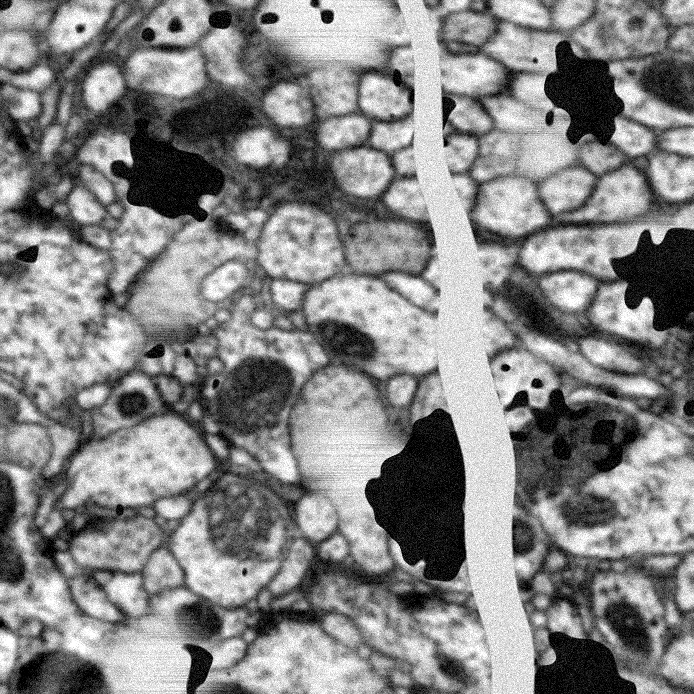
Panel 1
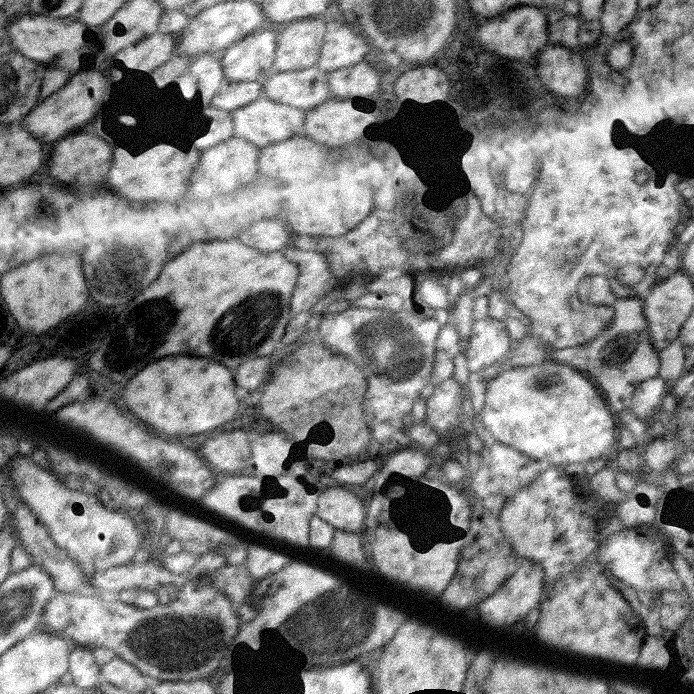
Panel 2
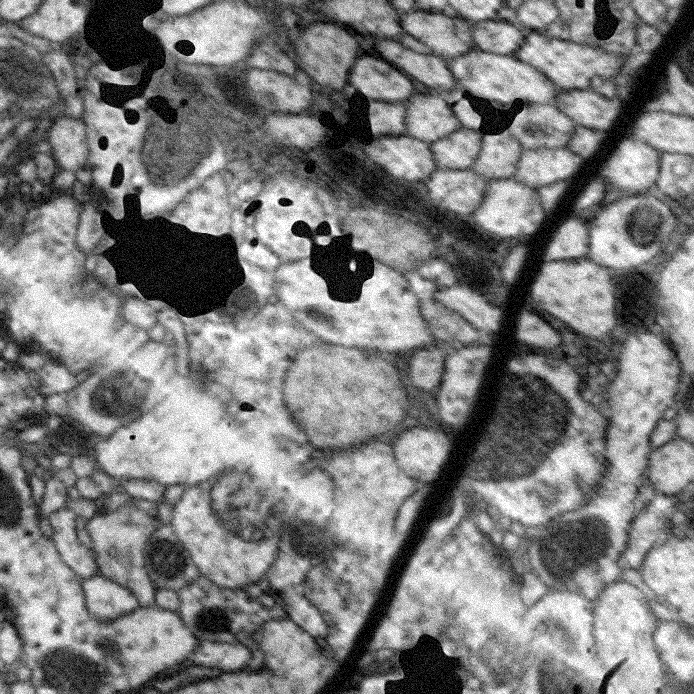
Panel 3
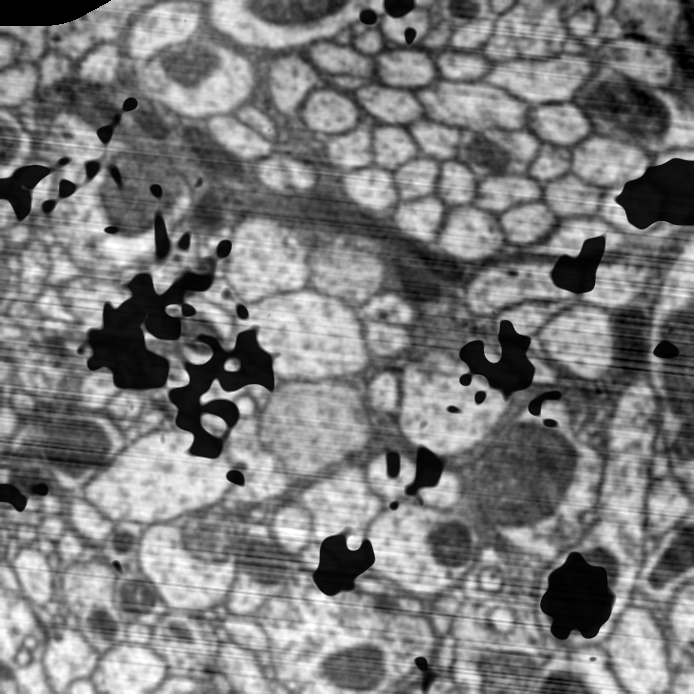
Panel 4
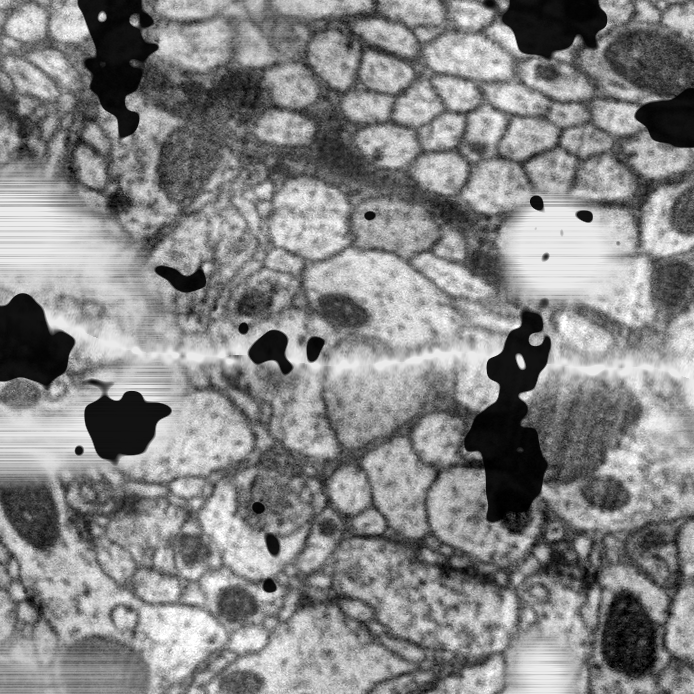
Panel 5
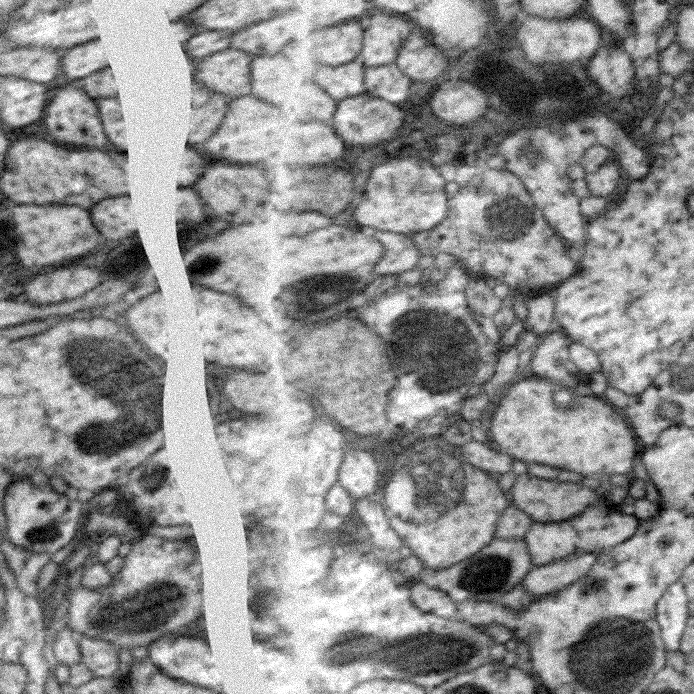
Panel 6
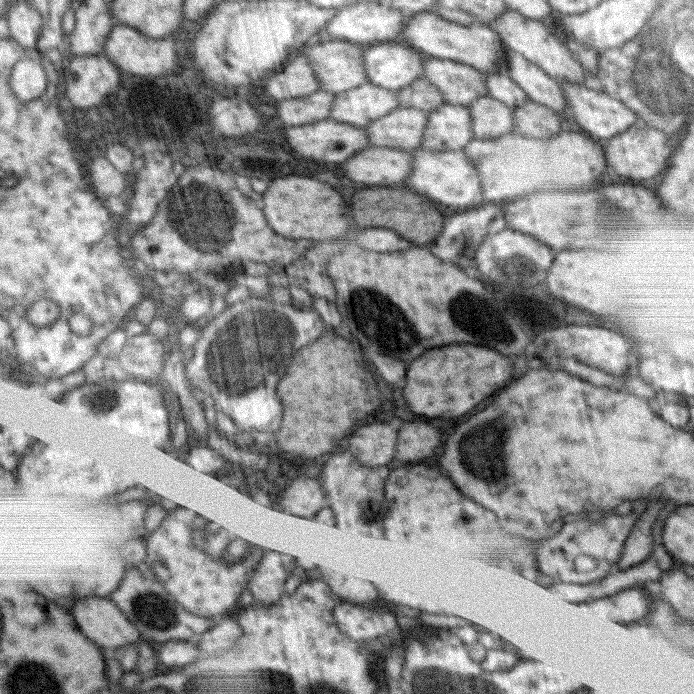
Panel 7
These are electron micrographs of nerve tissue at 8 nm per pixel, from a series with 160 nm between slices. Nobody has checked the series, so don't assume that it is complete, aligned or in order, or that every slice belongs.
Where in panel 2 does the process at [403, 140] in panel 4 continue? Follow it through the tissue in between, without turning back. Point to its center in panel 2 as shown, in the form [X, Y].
[306, 89]

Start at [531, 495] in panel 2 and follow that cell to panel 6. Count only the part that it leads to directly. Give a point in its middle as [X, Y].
[601, 526]

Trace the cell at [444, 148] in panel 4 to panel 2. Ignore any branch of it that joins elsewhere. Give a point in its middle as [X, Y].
[231, 96]

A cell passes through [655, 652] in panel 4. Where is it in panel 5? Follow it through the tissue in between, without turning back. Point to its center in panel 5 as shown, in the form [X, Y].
[692, 636]

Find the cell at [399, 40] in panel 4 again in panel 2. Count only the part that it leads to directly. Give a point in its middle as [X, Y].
[102, 3]

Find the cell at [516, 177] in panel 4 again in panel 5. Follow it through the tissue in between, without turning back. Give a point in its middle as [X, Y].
[525, 137]

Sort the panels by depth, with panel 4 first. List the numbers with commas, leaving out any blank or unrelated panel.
4, 3, 5, 1, 6, 7, 2

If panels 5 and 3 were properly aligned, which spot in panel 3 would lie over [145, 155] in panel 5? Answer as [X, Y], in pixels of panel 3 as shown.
[129, 149]

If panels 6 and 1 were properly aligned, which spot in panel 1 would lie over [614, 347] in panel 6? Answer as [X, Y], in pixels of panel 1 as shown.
[77, 382]

